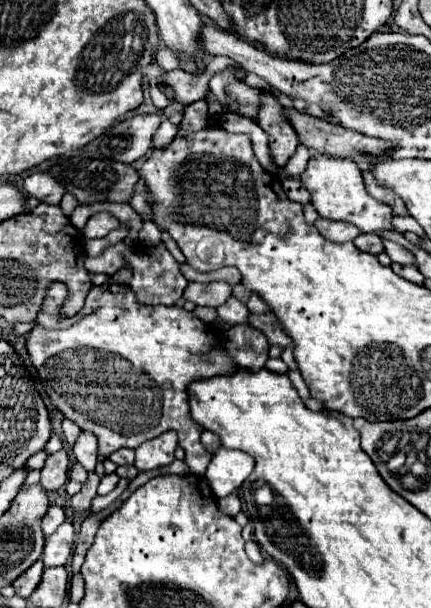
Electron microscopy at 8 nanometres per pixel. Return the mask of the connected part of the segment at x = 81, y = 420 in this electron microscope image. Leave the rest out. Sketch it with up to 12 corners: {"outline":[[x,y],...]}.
{"outline":[[178,305],[100,307],[26,349],[100,457],[174,429],[212,455],[186,385],[230,373]]}

